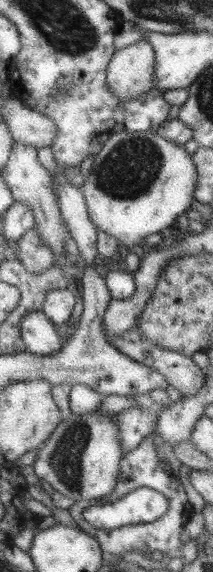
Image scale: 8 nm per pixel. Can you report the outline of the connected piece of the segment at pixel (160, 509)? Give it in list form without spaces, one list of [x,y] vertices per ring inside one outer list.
[[[137,488],[117,501],[88,505],[82,514],[93,527],[113,530],[123,525],[153,523],[167,512],[168,503],[157,490]]]

